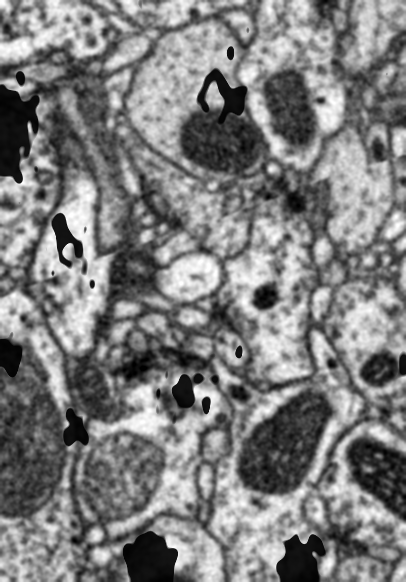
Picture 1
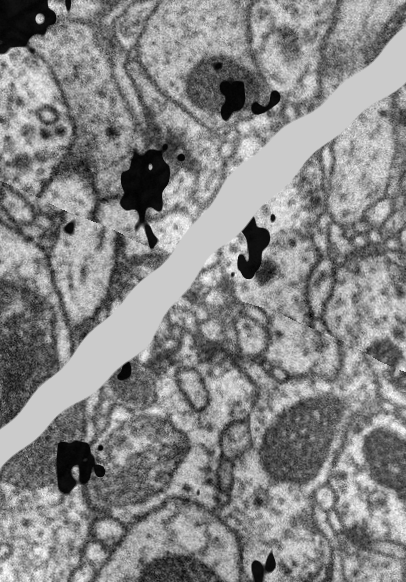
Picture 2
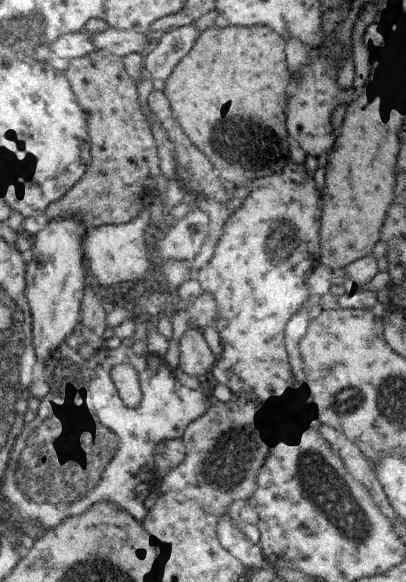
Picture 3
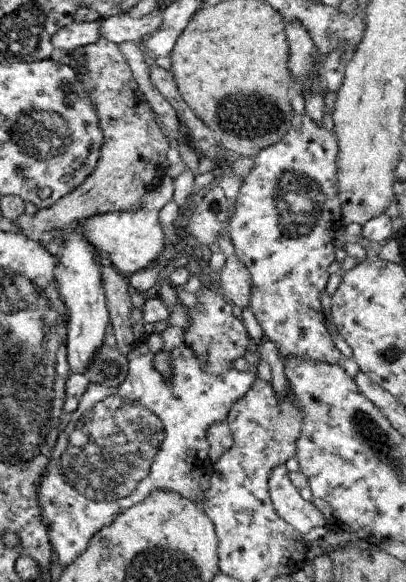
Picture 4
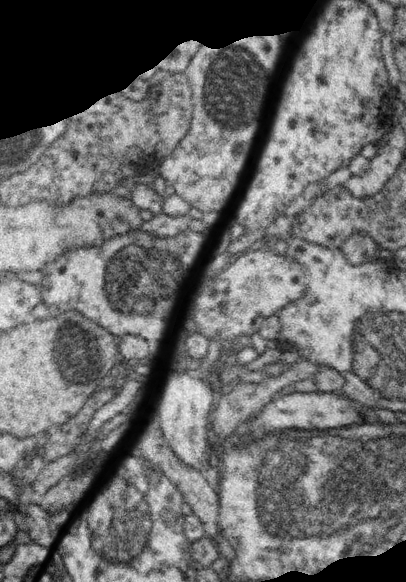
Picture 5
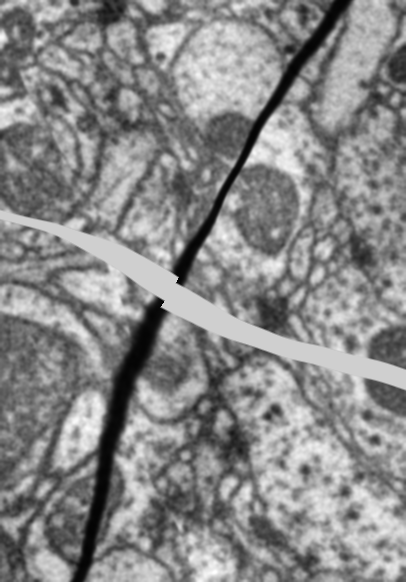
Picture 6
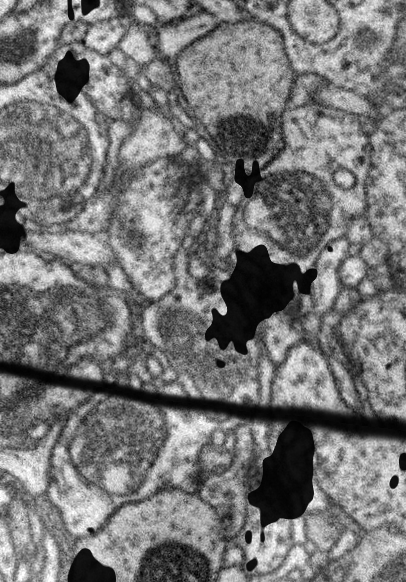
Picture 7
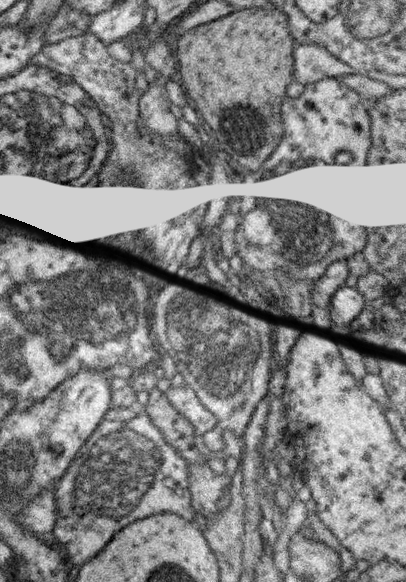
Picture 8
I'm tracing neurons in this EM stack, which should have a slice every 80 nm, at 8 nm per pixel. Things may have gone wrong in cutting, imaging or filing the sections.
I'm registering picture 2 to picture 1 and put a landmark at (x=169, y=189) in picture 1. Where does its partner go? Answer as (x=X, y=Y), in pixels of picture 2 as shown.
(x=174, y=134)

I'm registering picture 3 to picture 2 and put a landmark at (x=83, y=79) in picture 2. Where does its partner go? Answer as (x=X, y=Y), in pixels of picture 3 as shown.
(x=105, y=109)

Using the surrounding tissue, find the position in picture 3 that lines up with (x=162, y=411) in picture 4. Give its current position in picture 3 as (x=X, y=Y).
(x=120, y=429)

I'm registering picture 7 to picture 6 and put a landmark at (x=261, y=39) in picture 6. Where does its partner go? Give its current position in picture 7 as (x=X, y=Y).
(x=267, y=34)

